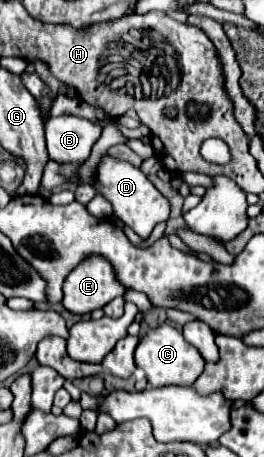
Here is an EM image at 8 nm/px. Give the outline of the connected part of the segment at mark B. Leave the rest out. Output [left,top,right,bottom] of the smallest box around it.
[42,115,102,165]

